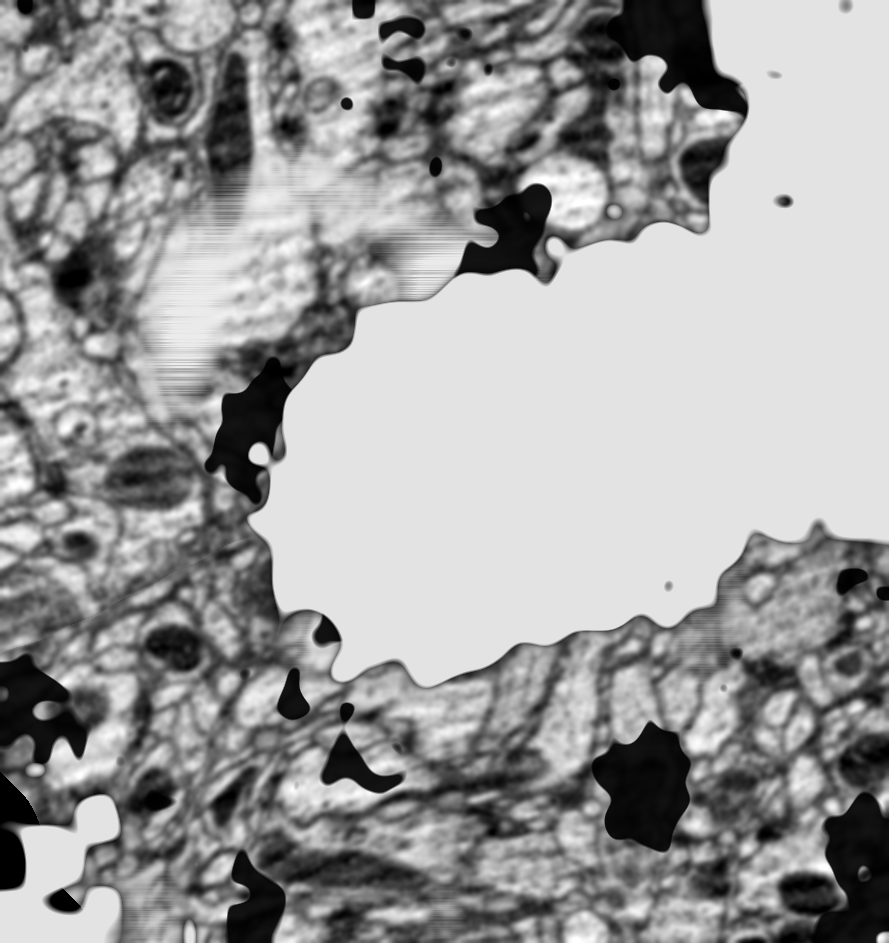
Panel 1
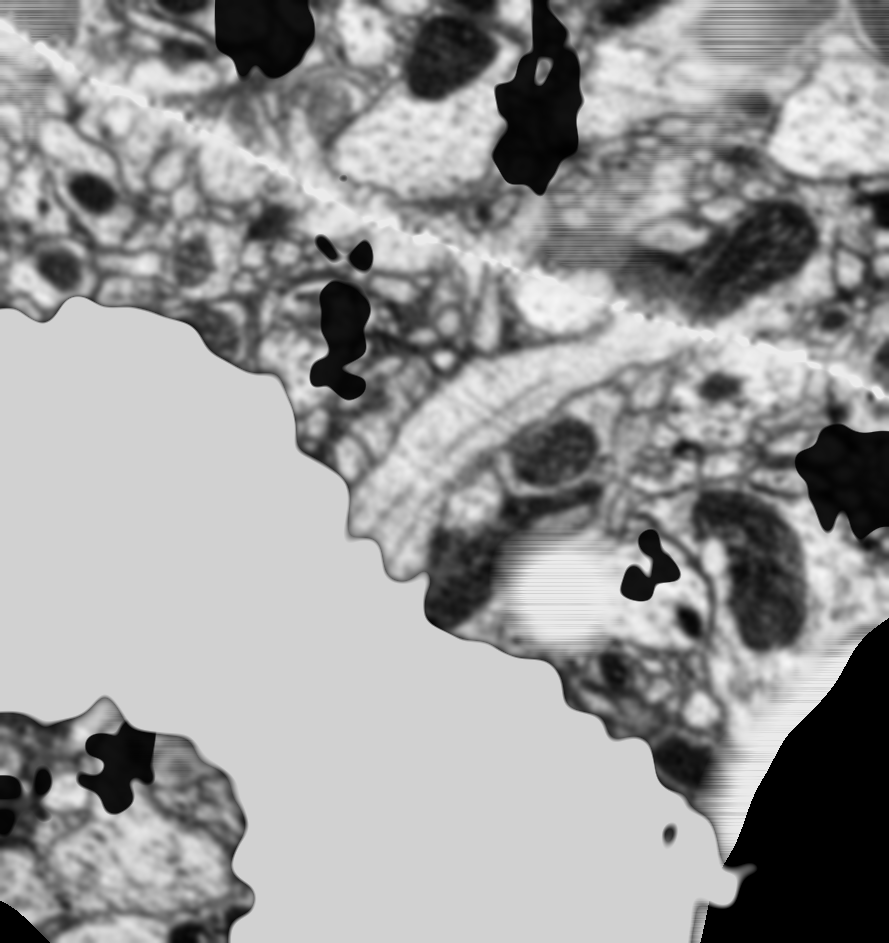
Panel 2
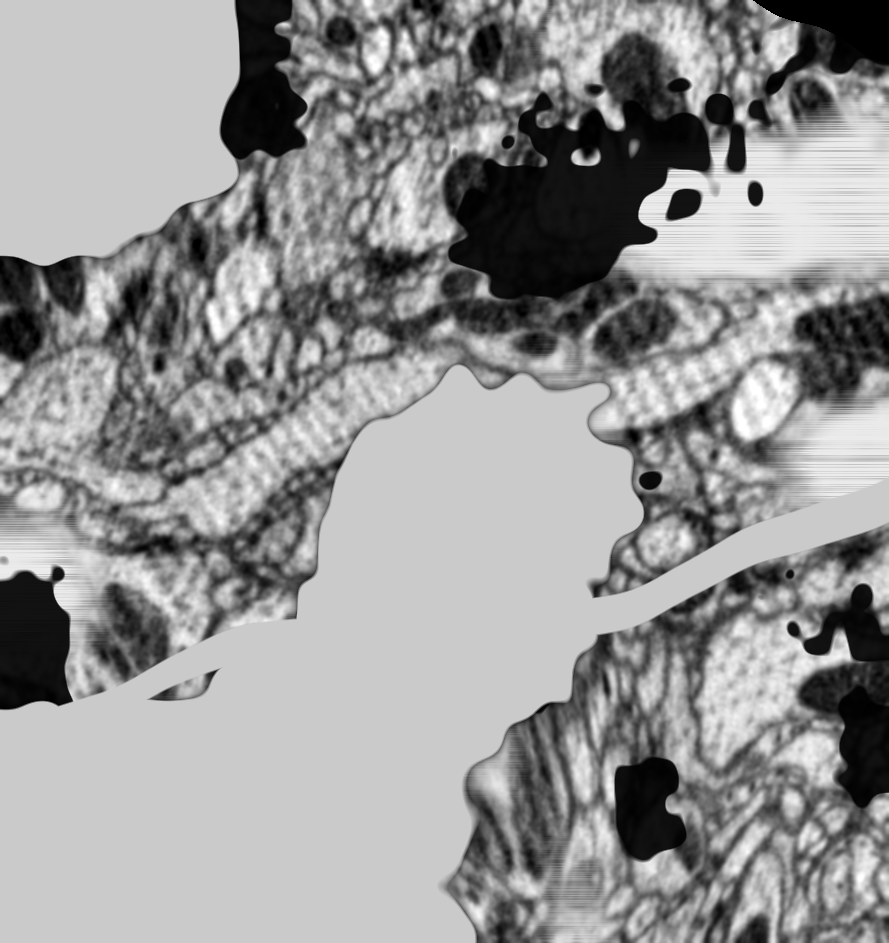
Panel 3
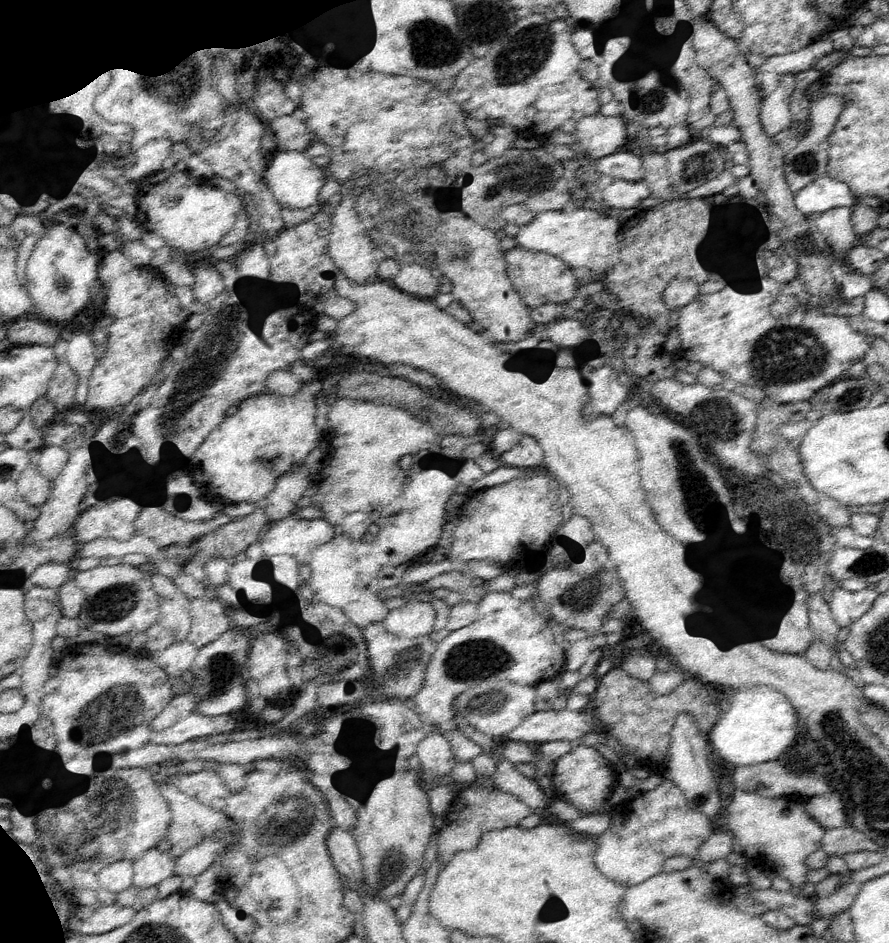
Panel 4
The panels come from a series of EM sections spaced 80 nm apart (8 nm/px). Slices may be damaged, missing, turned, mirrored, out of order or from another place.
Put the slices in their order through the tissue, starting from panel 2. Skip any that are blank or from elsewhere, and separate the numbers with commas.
2, 3, 4, 1

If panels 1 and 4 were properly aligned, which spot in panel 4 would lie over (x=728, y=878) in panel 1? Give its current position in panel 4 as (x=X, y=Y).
(x=466, y=119)

